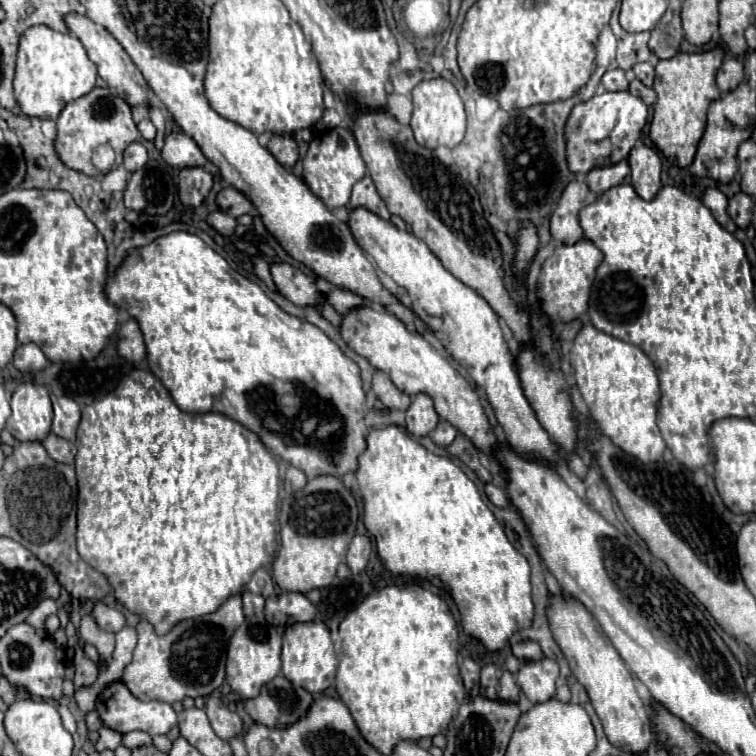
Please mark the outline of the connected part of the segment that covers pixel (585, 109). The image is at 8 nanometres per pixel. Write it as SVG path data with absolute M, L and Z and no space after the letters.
M630 91L602 93L592 99L578 103L564 129L566 137L566 163L572 173L588 173L594 167L608 167L626 159L630 149L640 139L640 133L648 119L648 107L644 101Z

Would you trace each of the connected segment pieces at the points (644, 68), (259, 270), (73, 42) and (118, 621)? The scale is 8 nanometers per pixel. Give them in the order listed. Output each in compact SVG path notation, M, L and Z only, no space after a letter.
M636 63L636 65L632 67L632 71L634 71L634 75L636 75L644 85L652 87L652 83L654 83L654 67L652 67L650 63Z
M252 257L252 261L254 261L254 271L256 271L256 275L266 283L266 287L268 287L270 291L276 291L276 283L272 281L268 263L266 263L264 259L260 259L260 257Z
M34 25L20 37L14 95L24 115L38 119L58 119L60 111L74 99L86 95L96 85L96 65L88 59L80 39L58 33L46 25Z
M98 601L98 603L94 605L92 615L94 615L96 623L98 623L104 631L110 631L110 633L116 633L116 631L120 631L120 629L126 625L126 617L124 617L118 609L108 607L108 605L104 605L102 601Z

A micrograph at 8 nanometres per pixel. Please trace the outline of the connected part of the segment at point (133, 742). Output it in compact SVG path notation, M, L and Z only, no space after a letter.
M130 731L122 737L122 745L126 745L128 749L136 749L136 747L142 747L142 745L148 745L148 743L152 743L152 739L144 731Z

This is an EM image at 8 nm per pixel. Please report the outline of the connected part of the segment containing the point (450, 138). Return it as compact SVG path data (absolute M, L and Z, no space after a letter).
M430 79L424 83L418 83L412 91L414 99L414 113L410 127L414 131L414 137L418 145L436 149L436 147L456 147L466 133L466 113L464 103L456 91L456 87L446 79Z

